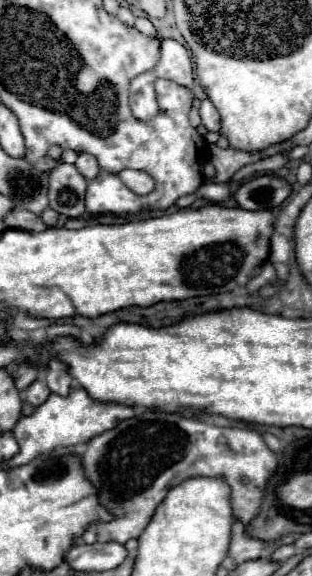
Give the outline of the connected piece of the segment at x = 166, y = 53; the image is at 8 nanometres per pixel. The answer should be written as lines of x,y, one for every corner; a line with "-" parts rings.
172,38
162,40
162,58
154,68
154,72
160,78
168,78
186,88
192,88
192,74
194,74
192,56
180,42

